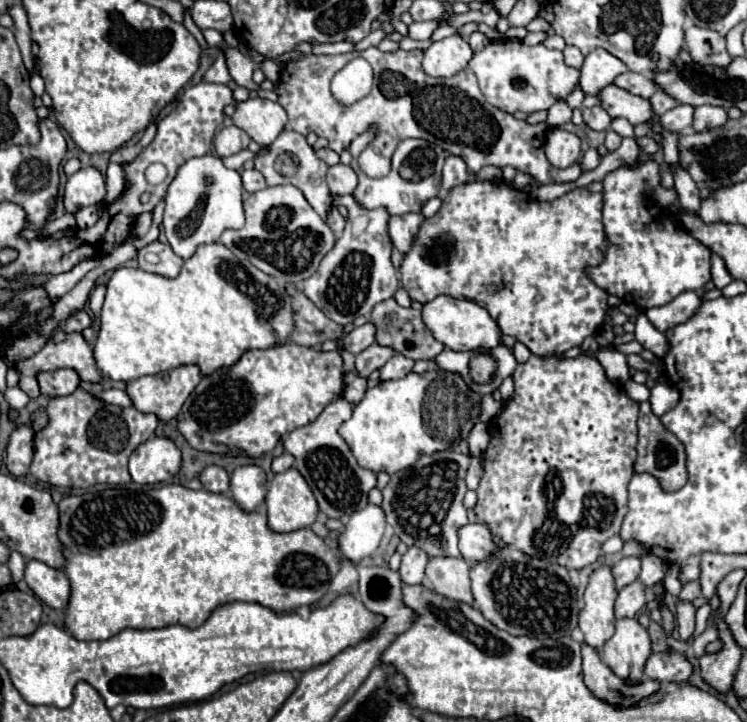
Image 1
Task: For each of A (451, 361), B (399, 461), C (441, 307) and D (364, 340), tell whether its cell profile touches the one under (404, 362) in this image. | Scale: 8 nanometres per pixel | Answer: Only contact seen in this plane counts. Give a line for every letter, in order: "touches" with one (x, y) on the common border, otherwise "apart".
A: apart
B: touches (395, 379)
C: apart
D: apart

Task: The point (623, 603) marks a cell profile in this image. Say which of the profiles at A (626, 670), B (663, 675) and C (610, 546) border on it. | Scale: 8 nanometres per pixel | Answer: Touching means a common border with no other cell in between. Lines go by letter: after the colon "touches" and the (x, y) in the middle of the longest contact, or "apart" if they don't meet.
A: touches (626, 616)
B: apart
C: apart

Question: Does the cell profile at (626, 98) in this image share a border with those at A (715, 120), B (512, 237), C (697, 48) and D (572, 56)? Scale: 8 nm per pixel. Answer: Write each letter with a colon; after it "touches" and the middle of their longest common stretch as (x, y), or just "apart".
A: apart
B: apart
C: apart
D: apart

